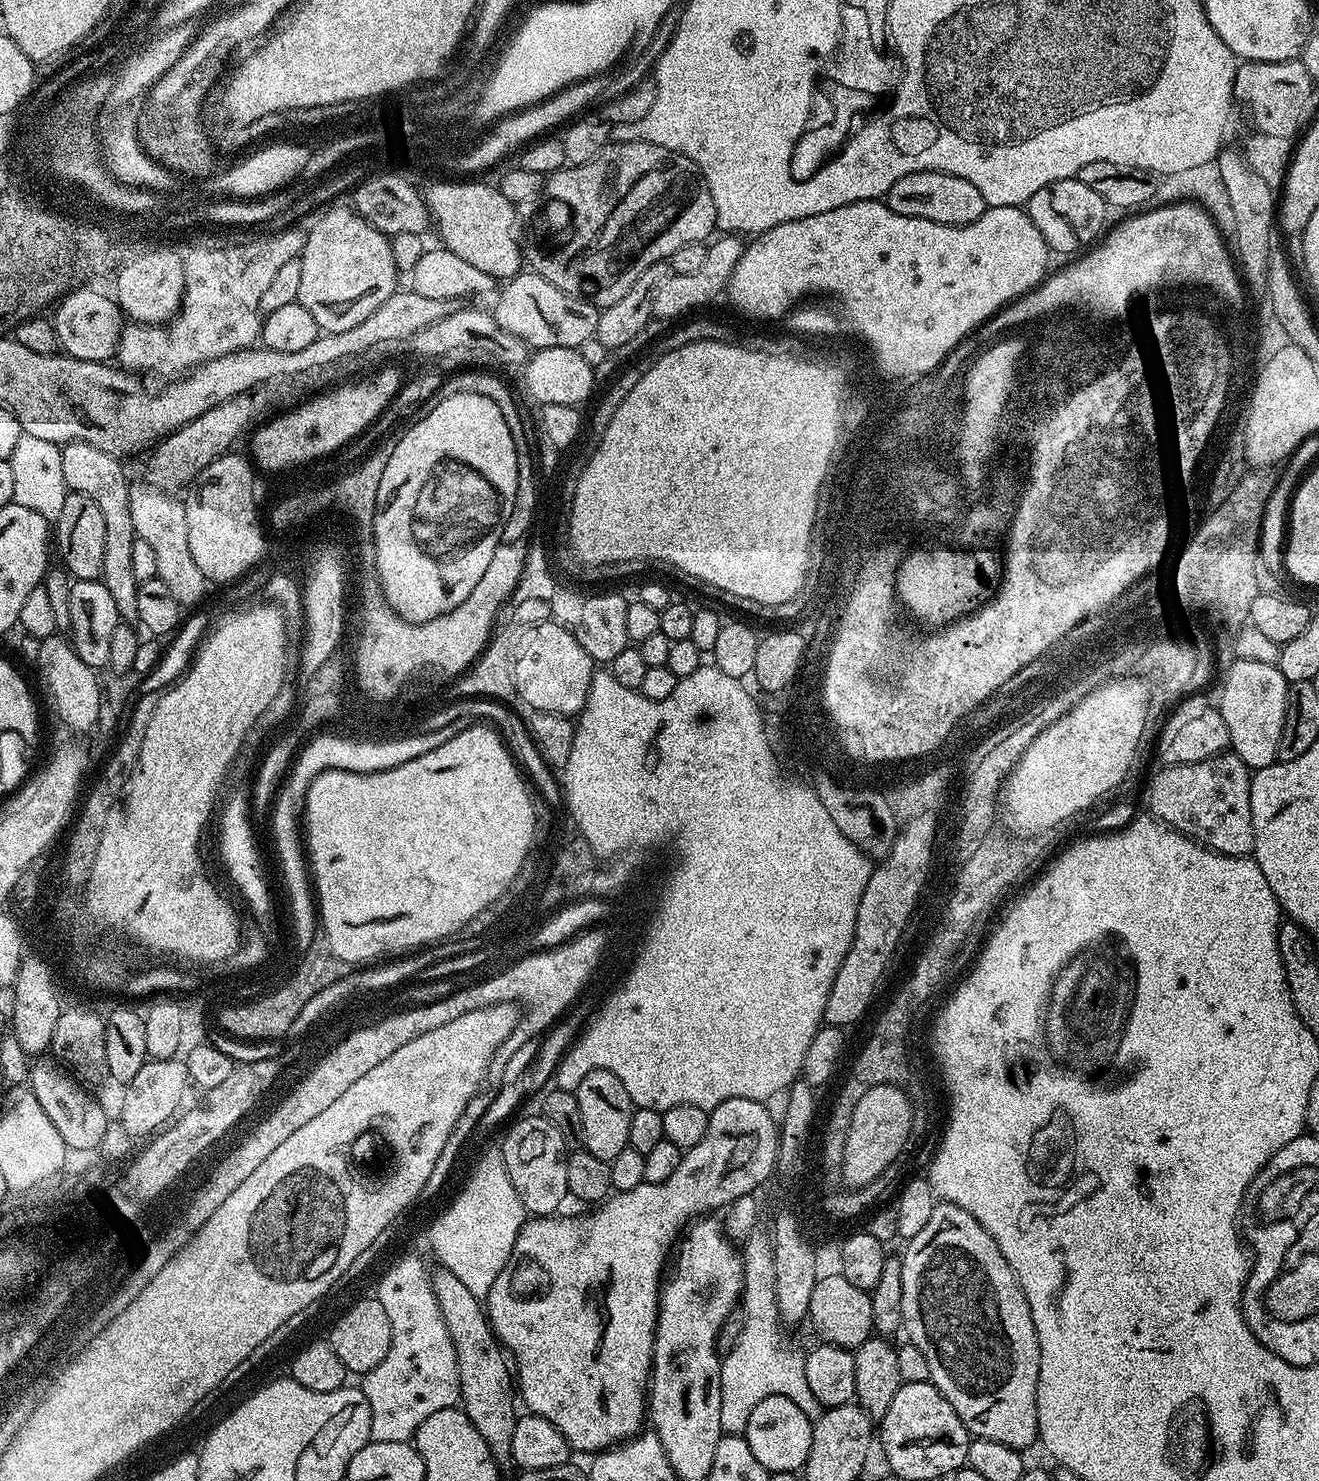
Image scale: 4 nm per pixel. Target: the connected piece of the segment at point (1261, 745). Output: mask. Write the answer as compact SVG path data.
M1233 659L1233 664L1224 672L1224 681L1220 684L1219 716L1228 731L1228 743L1231 751L1249 770L1265 768L1277 763L1278 741L1282 738L1282 725L1286 722L1286 694L1288 679L1275 664L1266 662L1250 662L1249 660Z

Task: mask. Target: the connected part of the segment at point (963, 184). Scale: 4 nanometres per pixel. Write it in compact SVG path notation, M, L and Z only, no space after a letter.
M911 172L898 178L898 182L894 182L886 194L886 203L890 210L894 210L894 214L902 214L906 218L926 218L930 222L957 226L974 222L986 207L982 194L973 184L966 182L966 178L958 178L945 172Z

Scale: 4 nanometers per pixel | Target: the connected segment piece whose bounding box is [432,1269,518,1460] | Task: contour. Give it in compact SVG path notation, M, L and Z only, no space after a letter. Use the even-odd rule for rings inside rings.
M439 1269L433 1275L432 1289L438 1298L443 1322L450 1331L455 1357L458 1358L460 1406L490 1446L493 1456L498 1460L507 1459L511 1455L510 1440L518 1414L514 1412L514 1404L508 1394L512 1374L503 1347L495 1338L479 1297L472 1294L454 1274Z

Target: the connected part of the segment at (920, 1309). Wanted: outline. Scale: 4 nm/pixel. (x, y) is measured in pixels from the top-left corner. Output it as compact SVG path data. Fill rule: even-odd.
M937 1203L934 1214L930 1214L930 1222L919 1234L907 1241L905 1252L900 1256L902 1266L902 1332L907 1343L918 1346L926 1363L930 1366L930 1383L954 1406L954 1414L962 1418L966 1430L977 1440L989 1440L990 1442L1002 1442L1002 1446L1027 1450L1033 1443L1037 1443L1040 1431L1038 1430L1038 1378L1040 1377L1040 1339L1034 1326L1032 1311L1028 1305L1028 1299L1024 1293L1024 1285L1018 1282L1018 1278L1012 1269L1013 1261L1002 1258L1002 1250L998 1250L998 1242L990 1238L990 1234L980 1225L974 1214L966 1214L953 1204Z

